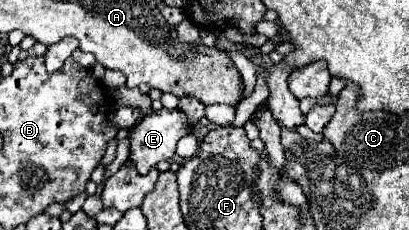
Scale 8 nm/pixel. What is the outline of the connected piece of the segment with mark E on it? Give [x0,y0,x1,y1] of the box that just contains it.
[129,110,187,174]

